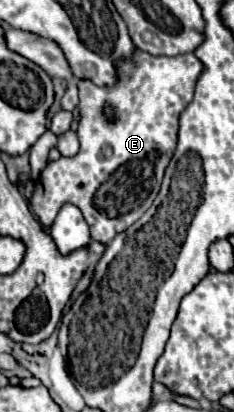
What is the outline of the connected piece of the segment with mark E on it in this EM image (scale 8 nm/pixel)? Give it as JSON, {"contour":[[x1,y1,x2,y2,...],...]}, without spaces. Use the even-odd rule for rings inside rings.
{"contour":[[134,48,132,58,114,60,114,62,116,62,116,84,96,86,94,82,78,80,80,120,76,134,80,140,80,150,72,158,60,156,58,160,48,162,38,176,34,194,30,198,30,206,44,226,52,226,62,204,66,202,76,204,90,226,92,238,102,244,108,244,116,234,132,226,154,202,162,184,164,170,176,150,178,118,188,106,188,102,192,102,194,86,204,70,204,64,192,52,168,58,168,56,144,54,144,50],[104,108,110,108,112,114,106,114]]}

